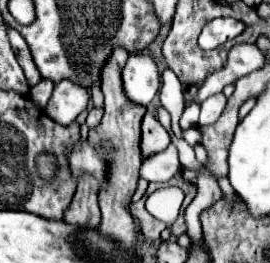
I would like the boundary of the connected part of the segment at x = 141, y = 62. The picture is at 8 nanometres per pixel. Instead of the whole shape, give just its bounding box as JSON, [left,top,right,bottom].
[123,54,161,106]

